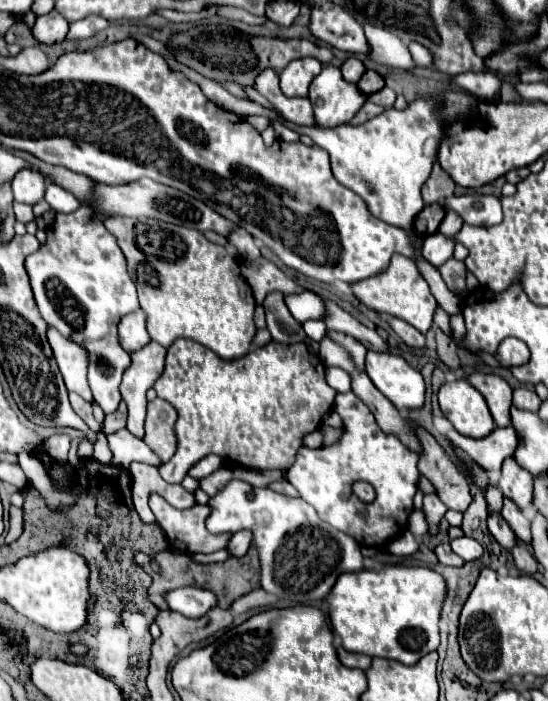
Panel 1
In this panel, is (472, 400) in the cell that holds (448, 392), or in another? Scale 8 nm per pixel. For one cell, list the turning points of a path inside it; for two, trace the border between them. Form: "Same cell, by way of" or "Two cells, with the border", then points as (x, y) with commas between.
Same cell, by way of (474, 395)

